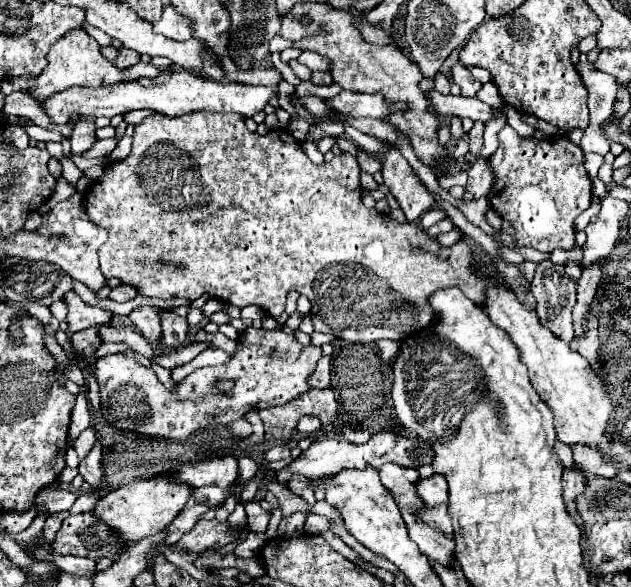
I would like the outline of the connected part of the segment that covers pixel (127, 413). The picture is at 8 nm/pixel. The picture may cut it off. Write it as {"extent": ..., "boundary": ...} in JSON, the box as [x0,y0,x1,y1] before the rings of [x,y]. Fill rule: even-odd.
{"extent":[93,326,323,440],"boundary":[[[249,326],[245,332],[241,332],[241,346],[243,348],[237,350],[227,364],[213,366],[213,368],[199,368],[199,370],[191,372],[185,380],[181,380],[175,386],[175,392],[169,392],[157,380],[157,376],[151,368],[145,368],[131,358],[125,358],[121,354],[107,354],[103,358],[97,358],[97,362],[93,364],[93,374],[95,374],[99,390],[101,390],[101,406],[113,416],[113,426],[117,426],[121,430],[135,430],[135,432],[147,434],[147,436],[165,436],[169,440],[185,440],[191,432],[205,428],[207,424],[217,424],[217,422],[229,424],[229,422],[249,414],[251,410],[285,406],[285,404],[297,400],[301,394],[305,394],[311,388],[309,376],[315,372],[315,364],[323,356],[321,348],[317,348],[313,344],[305,346],[301,352],[299,342],[295,342],[293,336],[283,340],[281,332],[277,336],[263,336],[253,346],[253,326]],[[221,380],[233,382],[233,390],[229,394],[223,394],[217,388],[217,384]]]}

